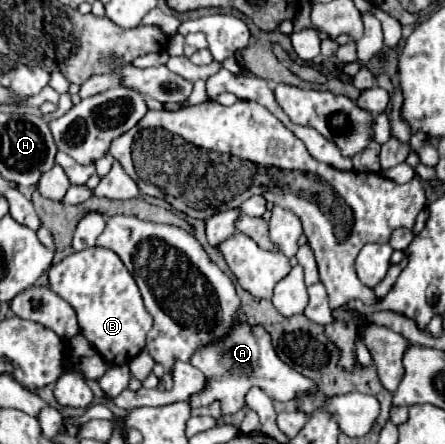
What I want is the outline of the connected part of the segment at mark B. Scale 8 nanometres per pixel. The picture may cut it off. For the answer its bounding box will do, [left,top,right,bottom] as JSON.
[49,248,153,366]

